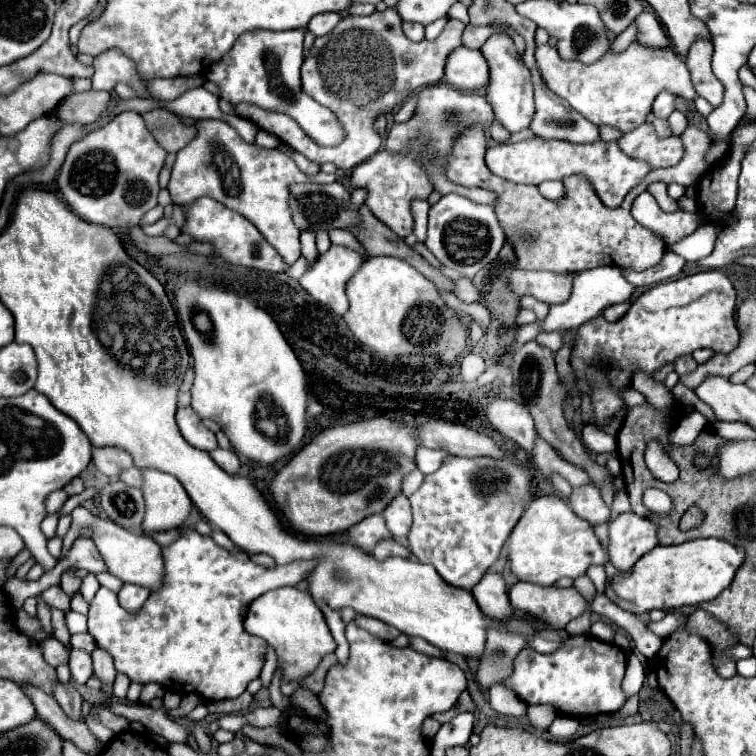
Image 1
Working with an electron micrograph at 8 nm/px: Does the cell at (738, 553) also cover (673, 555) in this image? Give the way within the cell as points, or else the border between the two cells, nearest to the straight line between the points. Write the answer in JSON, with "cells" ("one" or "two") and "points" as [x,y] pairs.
{"cells":"one","points":[[705,555]]}

